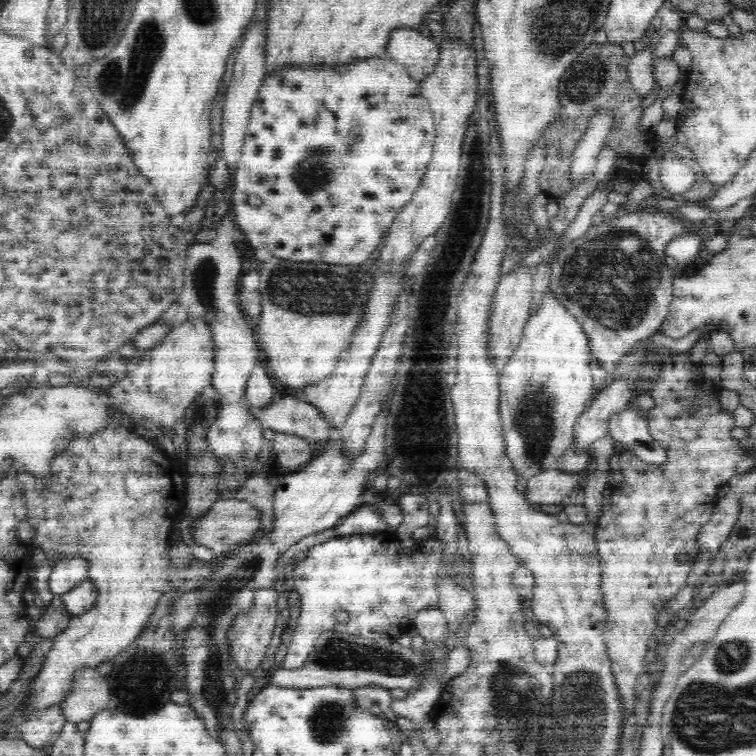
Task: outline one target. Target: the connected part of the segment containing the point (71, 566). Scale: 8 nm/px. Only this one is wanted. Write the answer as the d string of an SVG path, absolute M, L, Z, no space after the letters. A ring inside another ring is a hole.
M80 556L61 558L51 571L49 587L54 596L62 596L87 579L87 562Z

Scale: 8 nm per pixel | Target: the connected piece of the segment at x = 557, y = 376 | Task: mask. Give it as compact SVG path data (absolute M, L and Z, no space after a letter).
M547 287L542 303L524 327L520 342L503 366L499 380L499 414L501 416L501 433L506 444L508 459L512 462L519 479L528 482L545 469L552 469L556 462L573 444L575 422L589 407L594 398L594 380L590 371L592 353L588 336L582 325L576 322L574 315L560 303L558 297Z

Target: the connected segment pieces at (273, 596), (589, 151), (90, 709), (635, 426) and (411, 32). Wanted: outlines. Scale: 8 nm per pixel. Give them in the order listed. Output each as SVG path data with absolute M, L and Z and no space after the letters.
M258 588L254 592L252 608L246 614L240 614L238 618L234 618L228 630L228 643L230 643L230 654L235 667L254 671L266 658L266 652L268 652L268 646L272 642L272 634L276 627L276 618L278 618L276 602L278 602L279 595L280 593L272 588Z
M610 111L597 112L589 122L588 128L582 139L578 141L576 148L571 156L569 171L571 180L582 182L590 180L596 171L596 160L600 152L608 149L606 140L612 132L614 115Z
M80 668L74 674L69 696L60 704L67 722L88 722L92 716L109 708L110 685L95 668Z
M635 407L612 414L608 421L608 437L624 444L639 460L652 465L667 462L666 449L648 433L648 420Z
M395 28L390 33L385 56L405 66L412 79L422 82L435 72L440 49L433 37L424 36L418 28Z

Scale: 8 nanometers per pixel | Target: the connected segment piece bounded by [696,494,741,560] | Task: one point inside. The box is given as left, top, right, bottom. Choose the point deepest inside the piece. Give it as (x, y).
(725, 514)

